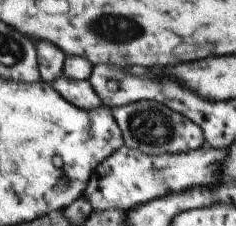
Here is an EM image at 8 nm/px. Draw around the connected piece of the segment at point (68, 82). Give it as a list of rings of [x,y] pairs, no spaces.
[[[61,74],[50,86],[75,107],[95,109],[103,105],[88,81],[69,79]]]

